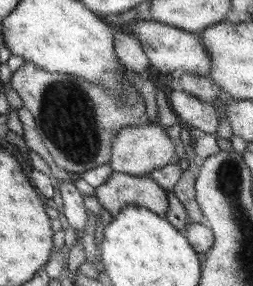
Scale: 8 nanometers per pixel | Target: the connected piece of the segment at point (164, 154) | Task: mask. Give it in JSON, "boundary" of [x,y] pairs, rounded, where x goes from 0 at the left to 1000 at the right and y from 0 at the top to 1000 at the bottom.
{"boundary":[[[628,434],[494,441],[474,451],[474,465],[451,486],[431,577],[451,601],[498,605],[522,615],[585,612],[605,594],[676,584],[672,566],[680,566],[696,538],[692,500]]]}

